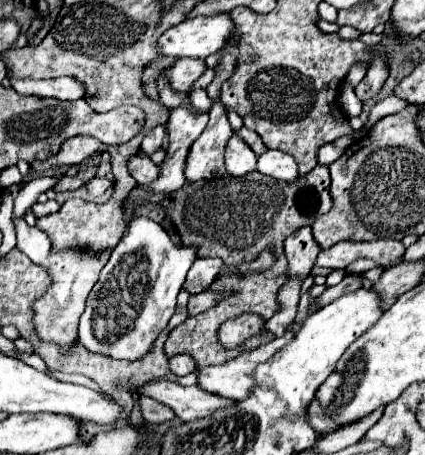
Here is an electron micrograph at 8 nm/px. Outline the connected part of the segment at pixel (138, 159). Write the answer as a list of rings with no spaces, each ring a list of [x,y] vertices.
[[[135,153],[127,159],[127,167],[131,177],[139,183],[139,185],[149,185],[153,183],[153,179],[157,179],[157,175],[161,173],[161,169],[143,153]]]

